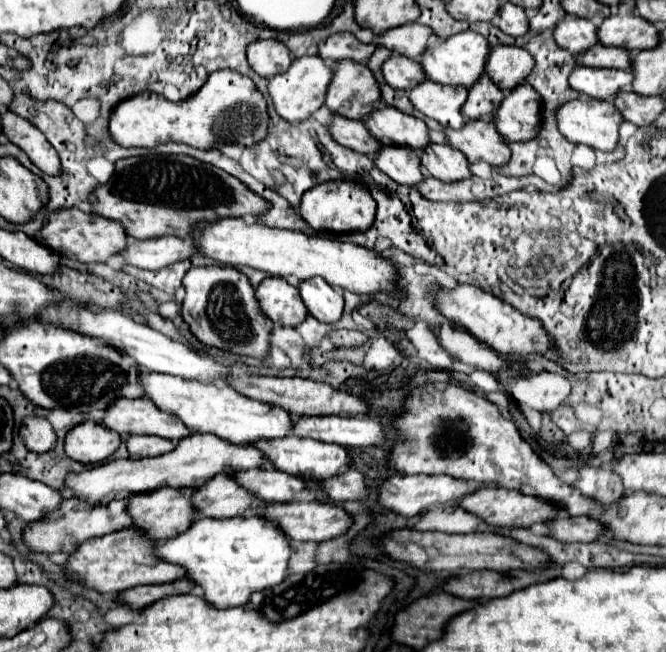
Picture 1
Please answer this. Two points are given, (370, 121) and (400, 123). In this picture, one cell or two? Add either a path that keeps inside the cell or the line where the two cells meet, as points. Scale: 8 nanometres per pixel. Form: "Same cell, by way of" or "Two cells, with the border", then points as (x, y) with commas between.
Same cell, by way of (385, 133)

